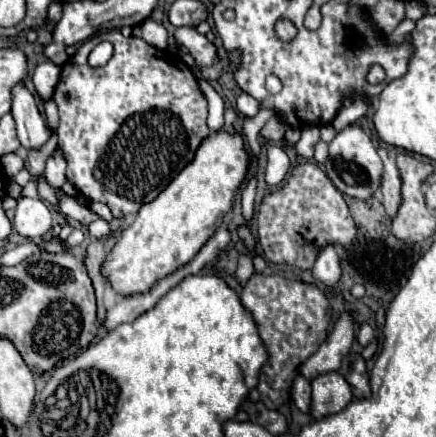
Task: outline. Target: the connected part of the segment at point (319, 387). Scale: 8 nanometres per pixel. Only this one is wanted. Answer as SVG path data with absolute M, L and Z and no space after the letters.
M325 373L311 381L313 401L311 415L315 419L339 413L353 399L349 383L339 373Z

